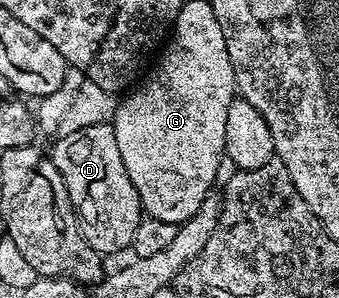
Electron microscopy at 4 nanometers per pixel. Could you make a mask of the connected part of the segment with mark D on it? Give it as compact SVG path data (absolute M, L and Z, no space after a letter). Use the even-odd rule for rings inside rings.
M112 123L83 126L83 130L75 130L75 134L67 134L56 141L51 149L53 165L59 170L63 182L67 186L67 194L71 198L73 213L77 215L77 224L81 227L83 238L93 249L102 254L121 252L130 247L135 238L135 226L143 218L141 199L127 174L127 166L123 166L123 154L119 154L119 142L115 142L115 130Z

